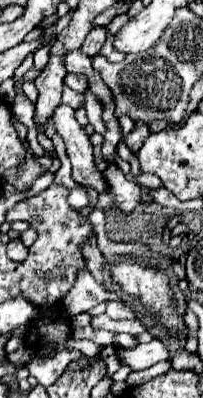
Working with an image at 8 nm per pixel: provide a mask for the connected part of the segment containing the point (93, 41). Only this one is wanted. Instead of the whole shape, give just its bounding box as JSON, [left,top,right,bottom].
[81,28,107,56]

